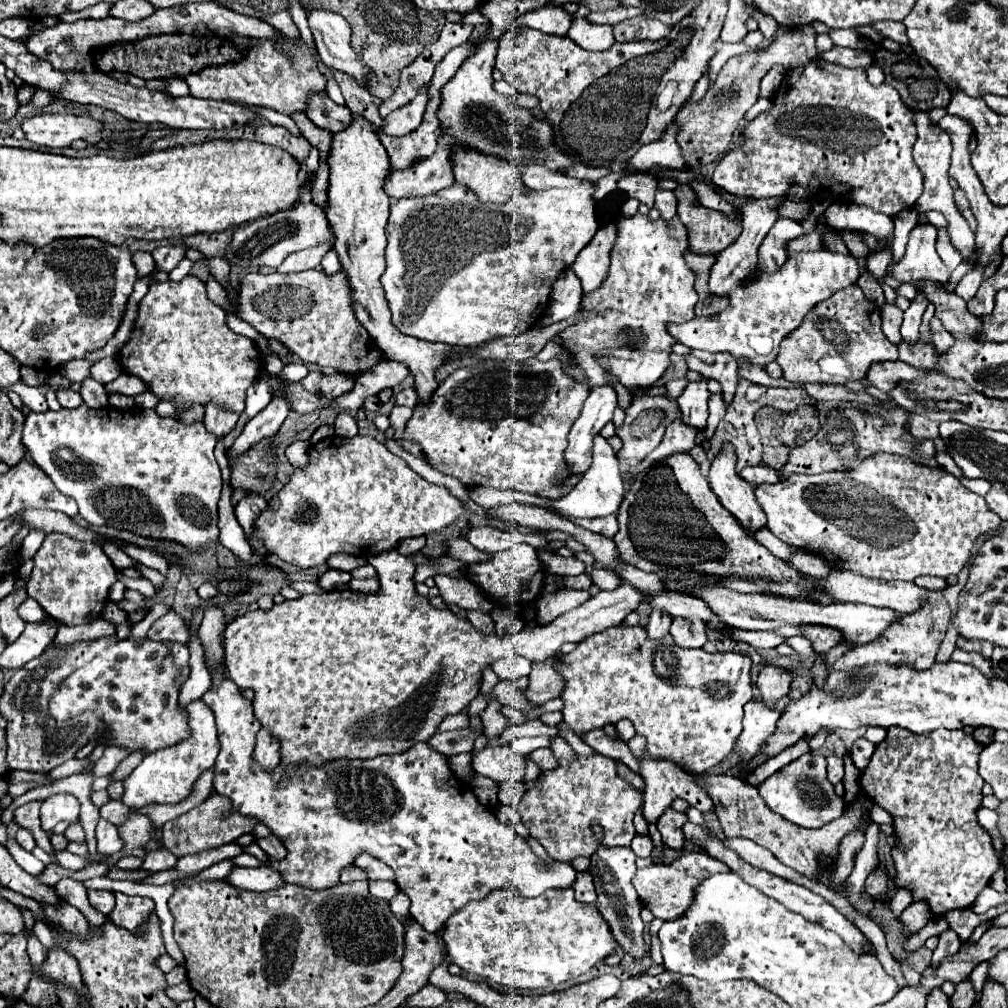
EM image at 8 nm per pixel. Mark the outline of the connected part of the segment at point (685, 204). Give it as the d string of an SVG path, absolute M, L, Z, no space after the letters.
M686 185L676 187L674 193L678 199L678 215L690 231L688 241L690 241L692 253L698 253L698 255L720 253L730 243L736 241L738 233L742 231L740 219L730 221L720 211L694 205L696 193Z

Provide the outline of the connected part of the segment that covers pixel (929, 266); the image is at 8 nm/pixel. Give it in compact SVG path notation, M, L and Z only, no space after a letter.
M916 225L909 235L906 255L900 263L890 263L888 273L902 283L916 283L916 279L930 279L946 285L952 271L942 263L934 249L934 225Z

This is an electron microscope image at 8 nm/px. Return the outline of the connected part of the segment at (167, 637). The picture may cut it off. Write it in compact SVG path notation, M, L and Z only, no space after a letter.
M168 611L164 617L154 621L154 625L148 629L148 637L152 641L182 643L182 645L188 647L188 643L190 643L190 629L186 627L184 619L176 611Z

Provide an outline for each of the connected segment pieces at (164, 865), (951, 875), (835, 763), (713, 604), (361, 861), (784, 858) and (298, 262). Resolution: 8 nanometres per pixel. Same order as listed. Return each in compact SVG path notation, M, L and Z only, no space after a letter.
M162 849L162 851L154 851L148 853L144 857L144 863L140 867L140 871L148 871L148 873L156 873L156 871L166 871L166 869L174 869L176 867L178 857L172 855L170 851Z
M890 727L890 729L888 729L888 737L886 737L880 745L876 745L876 751L874 751L874 755L872 755L870 765L868 765L866 771L860 775L860 787L864 789L864 793L866 793L876 805L880 805L884 811L888 811L888 813L892 815L892 827L894 827L894 837L896 837L896 843L892 845L892 859L894 859L894 869L896 869L892 881L894 881L898 887L908 889L908 891L912 893L912 901L926 901L934 917L944 917L944 913L948 913L948 911L952 911L952 909L968 909L968 907L972 907L972 903L976 901L976 897L980 895L980 891L984 889L984 885L990 883L992 873L1000 867L1000 859L998 859L998 855L996 855L996 851L994 851L994 847L992 847L992 839L990 839L990 835L978 825L978 821L976 821L976 811L972 811L974 807L978 807L978 809L982 807L982 785L984 785L984 781L980 779L978 767L976 767L978 755L980 755L982 749L984 749L984 745L980 745L970 733L964 733L964 731L958 731L958 729L956 729L956 731L936 729L936 731L932 731L932 733L920 735L920 741L916 741L916 735L912 735L910 731L900 729L900 727Z
M836 755L826 757L826 761L828 761L828 781L832 785L840 783L842 777L844 777L844 761L840 757L836 757Z
M704 587L698 593L708 607L720 617L722 623L728 623L736 629L750 629L750 631L770 631L780 625L824 625L840 631L844 635L844 641L854 645L864 645L874 641L884 629L892 625L892 621L898 619L898 613L892 609L880 609L872 605L862 603L814 603L804 599L784 599L774 595L746 595L730 591L728 587Z
M358 855L358 859L354 861L354 865L362 867L366 871L366 875L368 875L370 881L376 881L376 879L394 881L394 871L386 863L380 863L378 859L374 859L370 855Z
M696 775L696 781L702 785L702 789L710 795L710 799L714 801L714 809L718 815L718 821L722 825L722 831L726 837L746 837L752 839L754 843L770 849L784 865L792 867L794 871L810 877L810 879L828 879L830 871L834 869L834 865L828 871L820 871L818 867L818 855L828 855L828 857L838 857L838 843L842 841L844 835L852 833L866 817L866 813L862 811L860 801L854 801L850 807L846 807L844 815L838 817L836 821L820 827L820 829L804 829L804 827L796 827L794 823L788 823L786 819L782 819L780 815L772 813L764 801L758 795L756 787L750 787L746 783L746 779L742 777L734 777L734 775Z
M322 243L320 247L310 247L298 253L292 253L284 259L284 263L276 269L278 273L298 273L298 271L308 271L308 269L316 269L322 261L322 257L330 251L332 247L328 247L328 243Z

